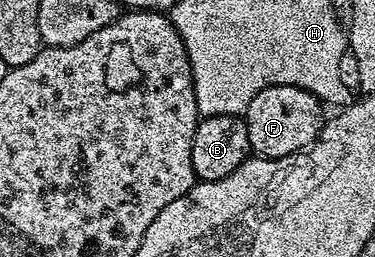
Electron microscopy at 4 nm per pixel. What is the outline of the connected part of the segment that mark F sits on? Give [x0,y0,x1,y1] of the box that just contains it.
[245,85,325,159]

